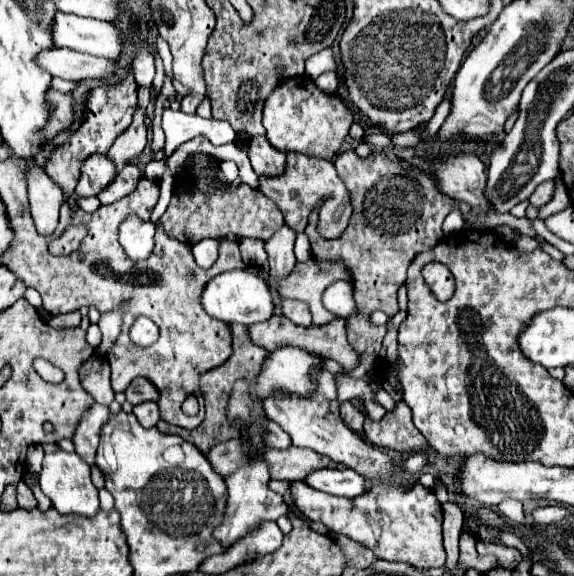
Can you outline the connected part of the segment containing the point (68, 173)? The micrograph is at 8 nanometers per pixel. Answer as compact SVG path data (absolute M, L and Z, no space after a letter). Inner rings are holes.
M131 70L121 82L101 84L101 86L95 86L87 92L87 102L85 102L85 112L83 112L81 126L77 130L69 132L67 142L53 148L47 162L45 162L47 174L63 188L65 196L71 196L75 192L81 162L95 152L97 154L107 154L113 140L129 128L129 122L133 122L135 108L137 108L137 82L135 82L135 76L133 76Z

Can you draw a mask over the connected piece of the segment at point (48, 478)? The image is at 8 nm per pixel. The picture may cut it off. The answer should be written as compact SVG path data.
M53 452L45 454L43 470L39 474L39 486L45 496L51 498L53 508L61 514L79 514L79 516L95 516L99 512L99 496L97 488L91 482L91 468L77 452Z

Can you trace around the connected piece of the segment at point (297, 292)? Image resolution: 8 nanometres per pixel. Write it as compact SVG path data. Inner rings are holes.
M311 258L303 264L299 262L293 272L279 282L279 294L283 298L305 302L313 314L313 324L325 324L337 316L323 308L321 294L335 280L351 280L349 270L343 264L321 264Z

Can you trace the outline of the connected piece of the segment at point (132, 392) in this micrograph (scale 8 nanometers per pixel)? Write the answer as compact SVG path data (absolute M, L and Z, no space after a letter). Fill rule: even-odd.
M135 378L129 388L125 390L127 394L127 400L135 406L135 404L141 404L141 402L147 402L147 400L153 400L157 402L159 394L157 394L157 388L153 386L153 382L149 382L147 378Z

